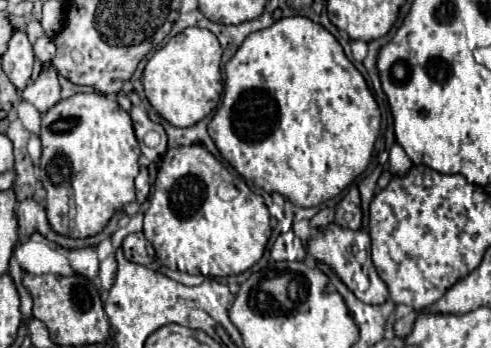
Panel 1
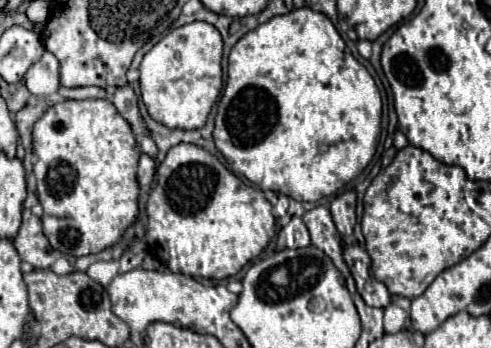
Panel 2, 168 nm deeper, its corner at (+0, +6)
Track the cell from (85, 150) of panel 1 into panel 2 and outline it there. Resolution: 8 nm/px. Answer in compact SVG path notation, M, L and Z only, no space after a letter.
M97 98L63 100L51 106L35 124L33 150L37 154L33 172L37 178L39 202L43 206L43 232L51 248L63 254L83 256L117 244L123 230L137 220L139 184L135 180L135 172L141 156L135 134L131 132L129 122L121 118L117 108L109 100Z

